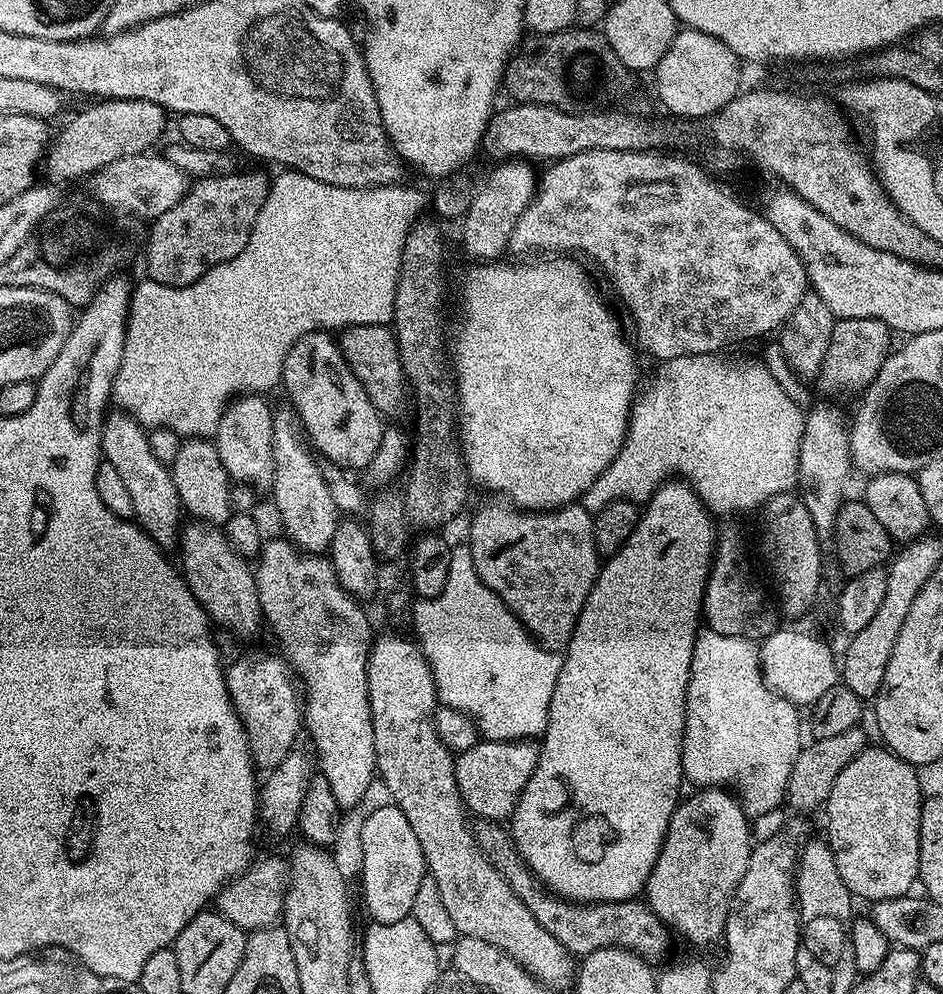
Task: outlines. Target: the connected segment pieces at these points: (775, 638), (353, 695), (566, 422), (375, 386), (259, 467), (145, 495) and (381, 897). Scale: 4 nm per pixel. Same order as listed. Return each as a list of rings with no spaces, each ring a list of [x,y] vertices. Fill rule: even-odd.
[[[777,630],[759,645],[760,671],[764,673],[765,680],[772,689],[791,701],[797,699],[796,680],[800,680],[801,694],[812,698],[817,695],[818,690],[830,690],[842,676],[837,657],[836,660],[832,657],[831,650],[818,637],[804,636],[800,640],[800,645],[796,645],[799,640],[800,636],[796,632]],[[796,663],[800,663],[800,668],[796,668]]]
[[[279,538],[280,540],[269,539],[264,547],[260,549],[260,555],[254,564],[256,574],[256,585],[258,586],[258,602],[263,619],[272,627],[272,632],[276,635],[276,640],[281,644],[282,655],[289,664],[292,665],[293,673],[302,681],[303,691],[306,693],[304,705],[304,722],[303,727],[312,735],[312,744],[316,747],[316,752],[320,755],[319,771],[324,774],[326,781],[330,782],[330,788],[333,790],[334,798],[337,800],[339,807],[346,810],[352,808],[368,792],[368,787],[372,784],[372,776],[377,775],[376,755],[374,754],[374,726],[372,725],[372,715],[370,714],[370,698],[368,697],[368,655],[372,649],[374,631],[372,624],[368,621],[368,616],[363,612],[361,601],[355,600],[348,591],[338,582],[336,571],[332,565],[331,559],[324,554],[313,554],[302,552],[291,540]]]
[[[552,258],[549,264],[504,264],[505,262],[480,262],[464,276],[460,296],[466,314],[466,324],[456,332],[456,341],[450,344],[450,368],[456,371],[454,392],[458,397],[458,447],[463,455],[469,481],[481,484],[492,492],[501,492],[507,503],[531,514],[547,512],[575,504],[590,486],[614,462],[628,434],[628,417],[632,414],[632,402],[638,391],[636,384],[636,356],[633,345],[624,337],[620,320],[612,308],[600,297],[592,285],[583,263],[572,258]]]
[[[386,324],[345,328],[339,333],[338,343],[354,378],[362,382],[370,402],[374,402],[374,410],[378,410],[384,418],[398,415],[404,408],[406,379],[393,329]]]
[[[241,394],[228,405],[214,433],[214,443],[222,466],[236,484],[247,484],[253,489],[267,489],[276,473],[274,446],[272,445],[273,405],[264,401],[260,394]]]
[[[119,410],[109,411],[104,417],[104,426],[100,430],[100,450],[103,459],[110,466],[114,466],[114,470],[118,470],[119,476],[122,477],[124,485],[127,487],[130,498],[134,502],[135,523],[139,524],[140,529],[159,548],[165,550],[175,549],[180,539],[180,529],[182,527],[182,519],[180,520],[180,516],[182,517],[182,505],[178,498],[178,486],[174,486],[174,478],[169,465],[158,462],[158,458],[154,458],[154,453],[150,450],[146,429],[126,412]]]
[[[395,806],[376,808],[360,828],[360,852],[364,855],[364,868],[368,871],[368,908],[377,924],[398,922],[411,916],[418,886],[426,879],[426,865],[422,846],[406,822],[406,814]]]

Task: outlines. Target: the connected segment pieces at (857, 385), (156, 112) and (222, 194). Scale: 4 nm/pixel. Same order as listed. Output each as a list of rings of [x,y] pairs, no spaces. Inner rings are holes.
[[[850,318],[849,320],[837,320],[834,326],[834,334],[830,334],[830,350],[826,350],[826,358],[822,362],[822,370],[818,377],[818,385],[828,396],[844,396],[847,392],[863,393],[871,384],[872,379],[882,370],[884,359],[887,358],[893,347],[894,333],[886,326],[886,322],[874,318]]]
[[[105,100],[92,102],[89,108],[84,108],[60,133],[55,133],[50,147],[46,153],[46,168],[48,164],[48,176],[53,185],[64,186],[67,180],[80,180],[97,172],[99,168],[110,166],[110,162],[118,162],[118,158],[133,156],[139,152],[148,152],[151,144],[159,138],[167,126],[169,117],[166,109],[154,102],[145,100]]]
[[[260,172],[240,175],[197,179],[178,206],[151,221],[148,249],[143,253],[148,263],[147,279],[171,288],[185,288],[244,249],[250,238],[250,230],[254,230],[258,210],[262,210],[268,197],[270,180]]]

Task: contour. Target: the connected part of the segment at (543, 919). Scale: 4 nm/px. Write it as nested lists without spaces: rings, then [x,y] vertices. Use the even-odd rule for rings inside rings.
[[[479,819],[472,829],[476,844],[486,854],[490,864],[506,878],[511,889],[521,898],[522,904],[530,910],[538,924],[554,934],[554,938],[558,938],[558,942],[562,942],[562,946],[566,946],[573,957],[583,958],[594,954],[594,950],[603,948],[624,948],[649,962],[657,962],[656,960],[667,954],[670,929],[652,913],[647,903],[635,899],[605,904],[573,904],[544,888],[518,854],[512,843],[511,833],[501,823]]]

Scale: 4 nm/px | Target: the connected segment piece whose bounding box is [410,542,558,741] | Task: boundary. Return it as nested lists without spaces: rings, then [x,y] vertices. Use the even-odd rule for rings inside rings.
[[[461,542],[460,545],[457,543],[452,549],[452,553],[450,554],[450,571],[446,578],[446,586],[442,586],[442,594],[431,598],[420,598],[415,602],[417,604],[412,604],[410,608],[410,614],[412,612],[412,624],[416,627],[414,636],[419,643],[424,661],[430,666],[432,677],[436,680],[436,695],[439,703],[443,707],[452,708],[455,711],[460,711],[462,715],[468,716],[476,725],[476,730],[484,740],[535,741],[537,738],[543,737],[544,731],[548,728],[550,698],[554,694],[554,686],[556,685],[556,673],[558,671],[557,653],[535,642],[524,644],[524,640],[527,641],[529,639],[527,630],[520,625],[520,619],[505,606],[502,598],[498,598],[498,594],[494,594],[494,590],[490,590],[490,586],[486,586],[482,582],[482,578],[478,578],[478,570],[474,570],[472,550],[467,543]]]

